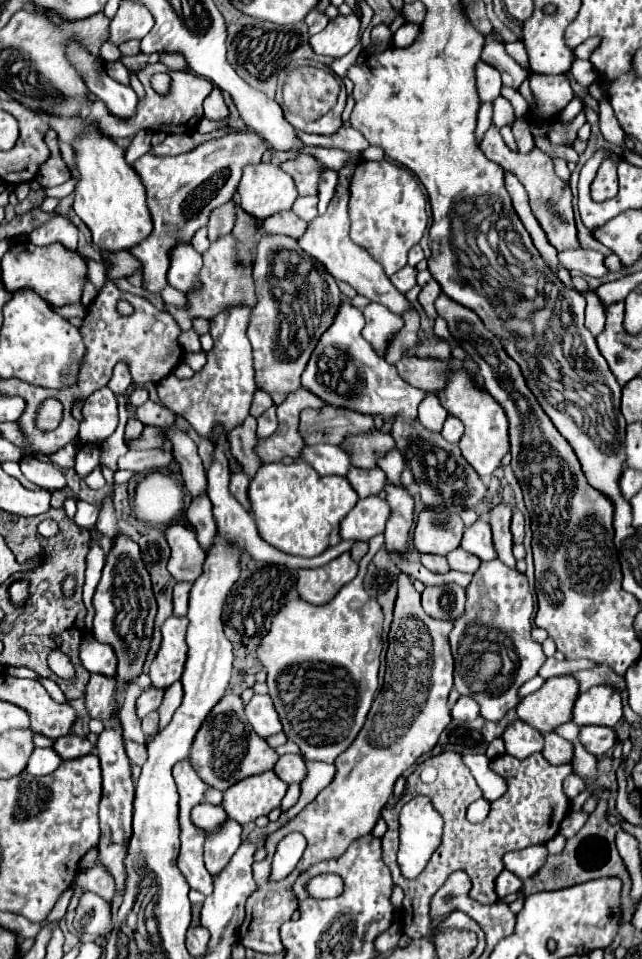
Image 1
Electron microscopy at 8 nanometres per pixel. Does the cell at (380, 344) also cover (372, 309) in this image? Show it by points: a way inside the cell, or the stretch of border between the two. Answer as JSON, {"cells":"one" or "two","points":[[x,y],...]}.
{"cells":"one","points":[[379,334]]}

